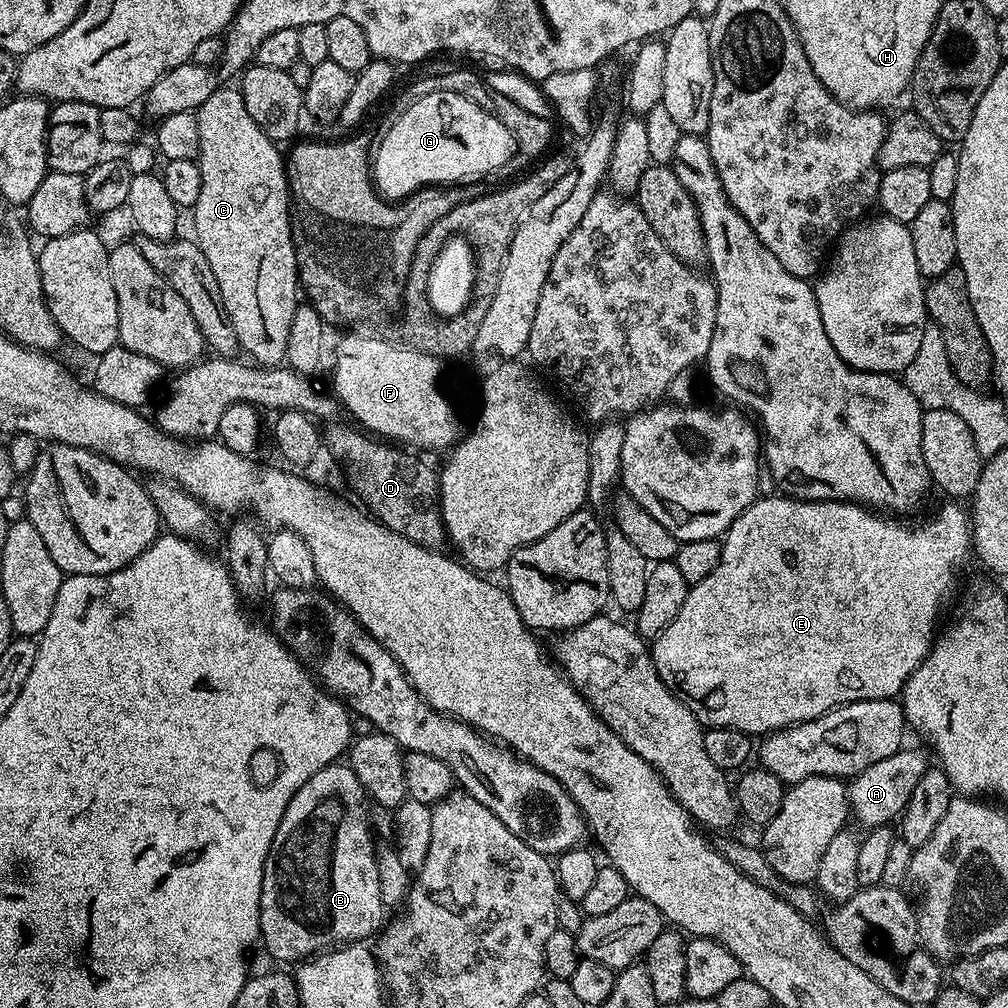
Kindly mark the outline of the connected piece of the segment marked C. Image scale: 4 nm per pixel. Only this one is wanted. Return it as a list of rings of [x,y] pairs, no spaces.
[[[221,86],[214,90],[214,94],[210,94],[210,98],[206,98],[206,102],[202,102],[202,106],[195,111],[198,124],[198,142],[200,143],[200,153],[198,163],[200,173],[202,174],[202,190],[198,194],[198,202],[195,208],[191,209],[190,216],[196,223],[196,234],[194,240],[200,245],[200,248],[206,259],[210,262],[210,267],[214,270],[214,275],[218,280],[218,287],[221,291],[221,300],[225,304],[226,312],[230,316],[230,320],[234,326],[234,332],[237,335],[237,341],[240,343],[240,352],[245,357],[251,358],[260,366],[276,366],[285,359],[287,354],[286,338],[290,338],[290,322],[294,319],[294,310],[298,307],[298,285],[300,276],[296,272],[296,260],[294,242],[292,241],[292,226],[290,213],[290,195],[288,174],[286,171],[286,160],[278,149],[277,141],[270,139],[262,130],[262,126],[258,126],[258,122],[254,122],[254,118],[250,118],[250,110],[246,110],[246,102],[242,98],[239,87]]]

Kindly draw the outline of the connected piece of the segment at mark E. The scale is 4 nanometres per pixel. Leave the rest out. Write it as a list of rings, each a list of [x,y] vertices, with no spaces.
[[[768,494],[768,495],[765,495],[765,496],[764,496],[764,497],[763,497],[763,498],[758,498],[758,499],[756,499],[756,500],[755,500],[755,501],[754,501],[754,503],[753,503],[753,504],[751,504],[751,506],[749,506],[749,507],[748,507],[748,509],[746,509],[746,510],[745,510],[745,511],[744,511],[744,512],[743,512],[743,514],[742,514],[742,515],[741,515],[741,516],[740,516],[740,517],[739,517],[739,518],[738,518],[738,519],[737,519],[737,520],[735,520],[735,522],[733,522],[733,524],[731,524],[731,526],[730,526],[730,527],[729,527],[729,528],[728,528],[728,530],[727,530],[727,532],[725,532],[725,533],[724,533],[724,535],[723,535],[723,537],[722,537],[722,543],[721,543],[721,545],[720,545],[720,549],[721,549],[721,550],[722,550],[722,558],[721,558],[721,559],[720,559],[720,561],[719,561],[719,562],[718,562],[718,566],[717,566],[717,567],[716,567],[716,569],[715,569],[715,570],[714,570],[714,574],[710,574],[710,578],[702,578],[702,582],[698,582],[698,583],[697,583],[697,584],[693,584],[693,585],[691,585],[691,587],[689,587],[689,589],[688,589],[688,597],[687,597],[687,598],[686,598],[686,602],[682,602],[682,610],[678,610],[678,614],[677,614],[677,615],[676,615],[676,617],[675,617],[675,618],[674,618],[674,622],[670,622],[670,626],[666,626],[666,630],[662,630],[662,634],[658,634],[658,635],[657,635],[657,636],[655,636],[655,637],[654,637],[654,639],[653,639],[653,640],[652,640],[652,641],[651,641],[651,644],[650,644],[650,651],[651,651],[651,653],[652,653],[652,661],[653,661],[653,662],[654,662],[654,666],[655,666],[655,667],[656,667],[656,669],[657,669],[657,670],[658,670],[658,674],[659,674],[659,675],[660,675],[660,677],[661,677],[661,678],[662,678],[662,682],[666,682],[666,686],[667,686],[667,687],[668,687],[668,689],[669,689],[669,690],[670,690],[670,691],[671,691],[671,692],[672,692],[672,693],[674,693],[674,694],[675,694],[675,696],[677,696],[677,698],[678,698],[678,699],[679,699],[679,700],[680,700],[680,701],[682,701],[682,703],[684,703],[684,705],[685,705],[685,706],[686,706],[686,707],[688,707],[688,708],[689,708],[689,709],[690,709],[690,710],[691,710],[691,711],[692,711],[692,712],[693,712],[693,714],[694,714],[694,715],[696,715],[696,718],[697,718],[697,720],[699,720],[699,721],[700,721],[700,723],[701,723],[701,725],[704,725],[704,726],[707,726],[707,727],[708,727],[708,728],[737,728],[737,729],[738,729],[738,730],[742,730],[742,731],[743,731],[743,732],[746,732],[746,733],[748,733],[748,735],[749,735],[749,736],[751,736],[751,737],[753,737],[753,738],[760,738],[760,737],[763,737],[763,736],[764,736],[764,735],[765,735],[765,734],[767,734],[767,733],[769,733],[769,732],[776,732],[776,731],[777,731],[777,730],[779,730],[779,728],[789,728],[789,727],[790,727],[790,725],[792,725],[792,724],[801,724],[801,723],[802,723],[802,722],[806,722],[806,721],[807,721],[807,720],[813,720],[813,719],[814,719],[814,718],[818,718],[818,717],[819,717],[819,716],[821,716],[821,715],[822,715],[822,714],[826,714],[826,713],[827,713],[827,712],[829,712],[829,711],[830,711],[830,709],[831,709],[831,708],[838,708],[838,707],[840,707],[840,705],[842,705],[842,704],[853,704],[853,702],[854,702],[854,701],[855,701],[855,700],[890,700],[890,699],[893,699],[893,698],[896,698],[896,697],[899,697],[899,696],[900,696],[900,695],[901,695],[901,693],[903,693],[903,690],[904,690],[904,683],[905,683],[905,682],[906,682],[906,681],[907,681],[907,680],[908,680],[908,679],[909,679],[909,678],[910,678],[910,674],[914,674],[914,670],[915,670],[915,669],[916,669],[916,667],[918,667],[918,666],[919,666],[919,664],[921,664],[921,662],[922,662],[922,661],[923,661],[923,660],[924,660],[924,659],[925,659],[925,658],[926,658],[926,654],[927,654],[927,653],[928,653],[928,651],[929,651],[929,650],[931,650],[931,648],[932,648],[932,646],[933,646],[933,643],[934,643],[934,637],[935,637],[935,636],[936,636],[936,635],[937,635],[937,632],[938,632],[938,627],[937,627],[937,628],[936,628],[936,619],[938,619],[938,618],[939,618],[939,616],[940,616],[940,607],[942,607],[942,606],[943,606],[943,604],[944,604],[944,599],[946,599],[946,598],[947,598],[947,596],[948,596],[948,595],[950,595],[950,594],[951,594],[951,592],[952,592],[952,575],[954,575],[954,574],[955,574],[955,572],[956,572],[956,568],[960,568],[960,567],[962,567],[962,566],[963,566],[963,564],[964,564],[964,563],[966,563],[966,562],[967,562],[967,560],[968,560],[968,556],[969,556],[969,560],[970,560],[970,553],[971,553],[971,552],[972,552],[972,551],[973,551],[973,547],[972,547],[972,525],[971,525],[971,523],[970,523],[970,516],[969,516],[969,513],[968,513],[968,512],[967,512],[967,511],[965,511],[965,509],[964,509],[964,512],[963,512],[963,510],[962,510],[962,509],[960,509],[960,508],[959,508],[959,506],[961,506],[961,505],[960,505],[960,504],[959,504],[959,503],[956,503],[956,502],[945,502],[945,503],[946,503],[946,504],[944,504],[944,505],[942,505],[942,506],[941,506],[941,508],[940,508],[940,509],[938,509],[938,510],[937,510],[937,512],[936,512],[936,513],[934,513],[934,514],[933,514],[933,516],[932,516],[932,520],[924,520],[924,521],[922,521],[922,522],[921,522],[921,524],[916,524],[916,525],[914,525],[914,526],[913,526],[913,528],[911,528],[911,526],[910,526],[910,525],[908,525],[908,524],[903,524],[903,522],[902,522],[902,521],[900,521],[900,520],[903,520],[903,519],[900,519],[900,518],[893,518],[893,517],[892,517],[892,516],[891,516],[891,515],[888,515],[888,514],[881,514],[881,513],[880,513],[880,512],[879,512],[879,511],[876,511],[876,510],[873,510],[873,509],[871,509],[871,508],[869,508],[869,507],[867,507],[867,506],[865,506],[865,505],[862,505],[862,504],[849,504],[849,503],[848,503],[848,501],[846,501],[846,500],[794,500],[794,499],[792,499],[792,497],[790,497],[790,496],[785,496],[785,495],[783,495],[783,494]]]

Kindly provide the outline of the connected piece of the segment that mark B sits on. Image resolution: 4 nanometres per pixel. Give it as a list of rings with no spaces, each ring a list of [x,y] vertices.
[[[337,762],[318,770],[286,806],[264,863],[260,895],[260,940],[274,959],[303,962],[337,945],[367,941],[367,936],[375,937],[381,931],[386,909],[378,894],[376,845],[364,800],[366,793],[354,770]]]

